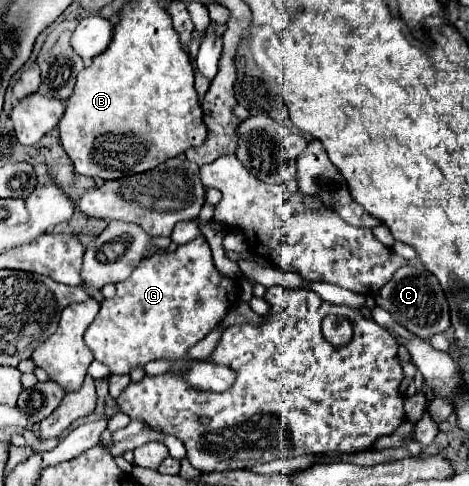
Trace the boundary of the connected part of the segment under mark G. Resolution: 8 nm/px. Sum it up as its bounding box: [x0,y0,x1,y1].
[85,236,237,374]

